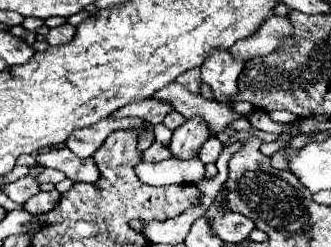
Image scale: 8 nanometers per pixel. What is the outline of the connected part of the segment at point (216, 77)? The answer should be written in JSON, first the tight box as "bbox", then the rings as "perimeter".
{"bbox":[201,49,243,103],"perimeter":[[[229,49],[211,51],[205,63],[201,65],[203,83],[211,85],[215,99],[223,103],[231,103],[231,97],[237,93],[237,77],[243,69],[243,63],[231,55]]]}

